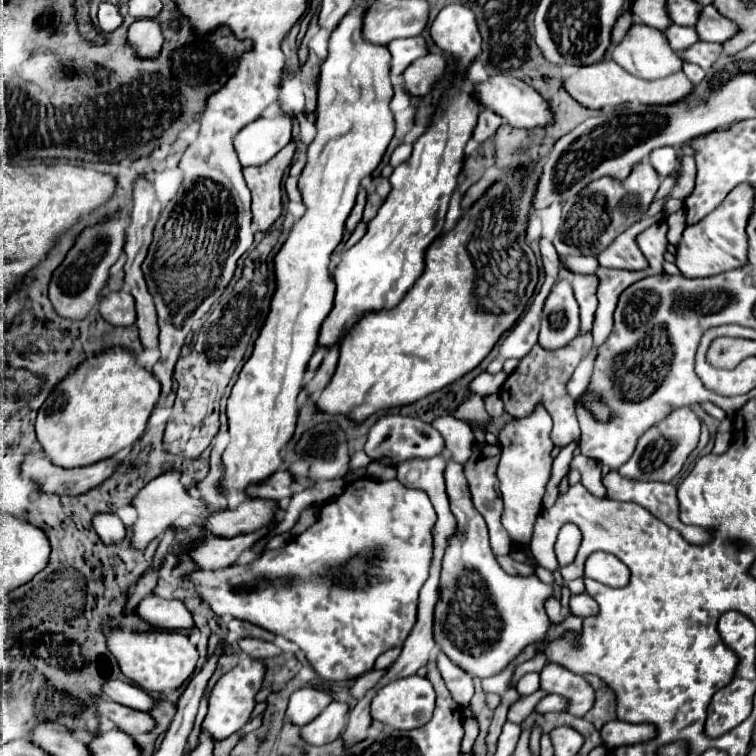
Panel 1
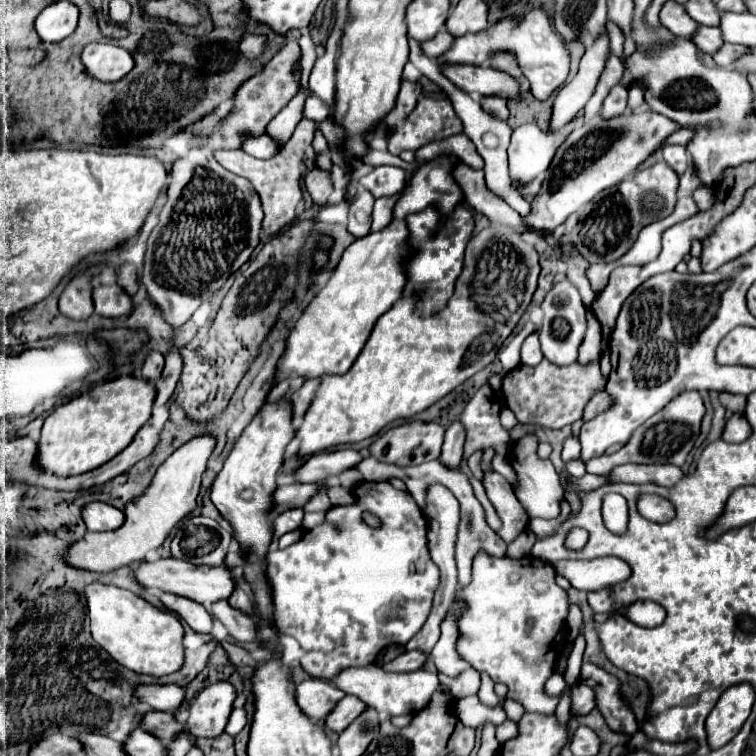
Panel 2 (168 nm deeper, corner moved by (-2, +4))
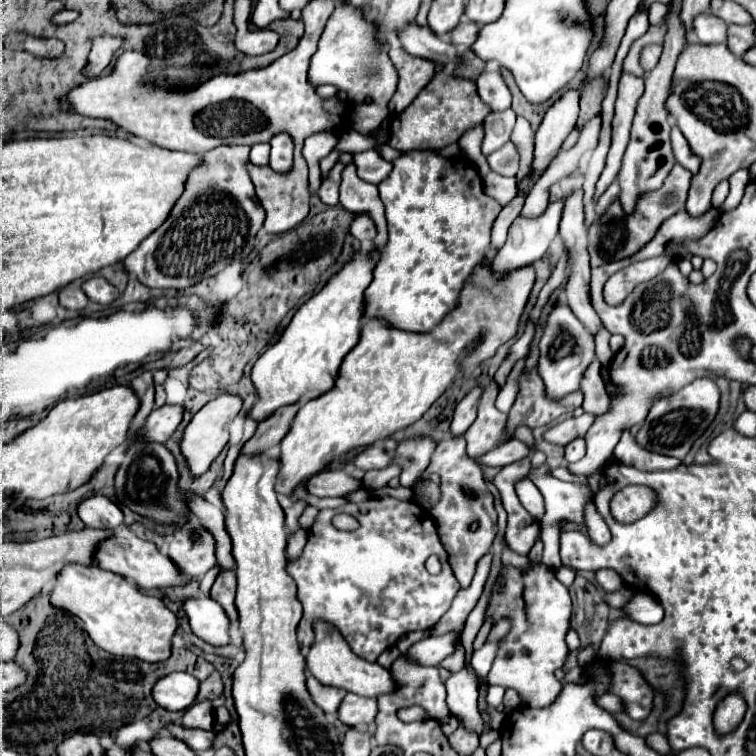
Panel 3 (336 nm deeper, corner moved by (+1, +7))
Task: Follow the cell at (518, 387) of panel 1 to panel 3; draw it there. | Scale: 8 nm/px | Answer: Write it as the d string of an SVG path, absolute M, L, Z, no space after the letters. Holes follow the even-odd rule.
M534 368L530 374L522 372L520 376L520 392L518 398L508 414L506 422L506 436L510 440L510 434L516 430L516 426L528 426L538 428L546 426L558 416L566 412L574 412L582 404L582 392L568 394L566 398L554 402L546 398L542 378L538 378L538 370Z

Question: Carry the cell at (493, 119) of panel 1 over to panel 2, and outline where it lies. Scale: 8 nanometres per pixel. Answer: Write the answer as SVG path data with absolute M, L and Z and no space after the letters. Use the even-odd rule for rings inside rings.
M483 97L481 107L483 107L483 111L489 111L489 115L493 115L497 119L507 119L509 117L507 101L501 99L501 97Z

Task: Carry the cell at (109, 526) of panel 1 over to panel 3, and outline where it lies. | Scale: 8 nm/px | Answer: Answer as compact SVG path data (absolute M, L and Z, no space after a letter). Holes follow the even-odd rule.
M92 496L84 500L78 508L78 516L88 528L100 528L100 530L114 530L120 524L124 524L122 510L108 500L106 496Z

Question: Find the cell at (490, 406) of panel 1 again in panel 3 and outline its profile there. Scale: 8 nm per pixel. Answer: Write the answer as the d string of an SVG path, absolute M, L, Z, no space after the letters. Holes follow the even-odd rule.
M519 426L516 429L515 438L521 440L522 442L530 446L532 450L536 448L536 440L532 435L532 430L530 430L530 428L526 426Z

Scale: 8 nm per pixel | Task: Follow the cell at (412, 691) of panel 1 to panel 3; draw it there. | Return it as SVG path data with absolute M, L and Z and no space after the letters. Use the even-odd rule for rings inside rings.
M316 620L314 634L316 634L316 638L314 638L310 652L306 656L306 664L308 664L310 674L318 682L322 682L326 686L346 688L348 692L354 692L360 696L380 696L384 692L388 694L394 690L394 680L392 680L390 672L386 668L382 668L380 664L372 664L372 662L358 658L332 624L328 624L324 620Z

